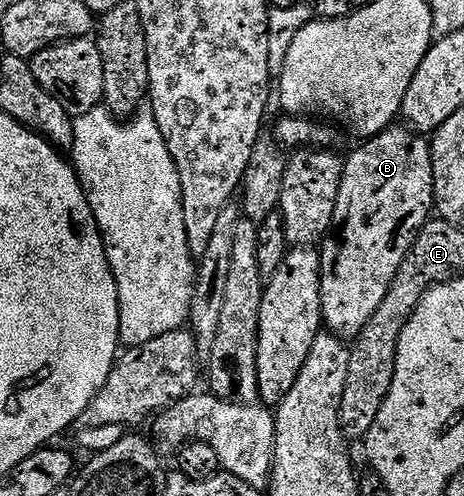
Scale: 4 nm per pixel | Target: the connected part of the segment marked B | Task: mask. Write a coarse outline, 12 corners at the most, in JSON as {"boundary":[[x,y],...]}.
{"boundary":[[391,127],[344,161],[322,320],[356,339],[431,220],[431,142]]}

